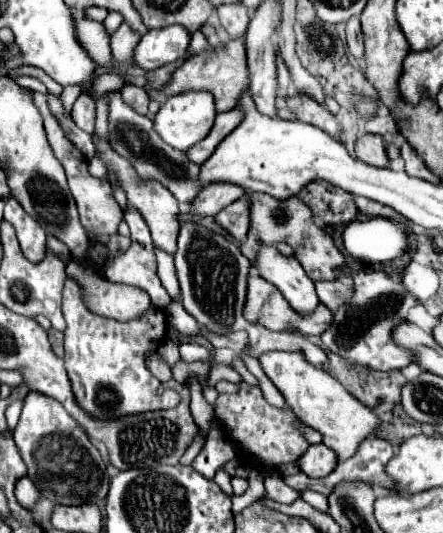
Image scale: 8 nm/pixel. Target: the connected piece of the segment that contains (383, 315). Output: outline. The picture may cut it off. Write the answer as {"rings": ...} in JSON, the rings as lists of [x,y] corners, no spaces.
{"rings":[[[370,271],[370,273],[356,273],[352,277],[354,283],[354,297],[342,305],[342,309],[332,311],[334,321],[326,333],[322,333],[322,343],[328,351],[338,353],[340,357],[368,367],[376,371],[392,371],[404,369],[414,363],[414,353],[400,349],[392,341],[392,333],[396,325],[408,321],[408,311],[418,305],[418,299],[412,293],[402,289],[400,281],[394,281],[386,271]]]}

